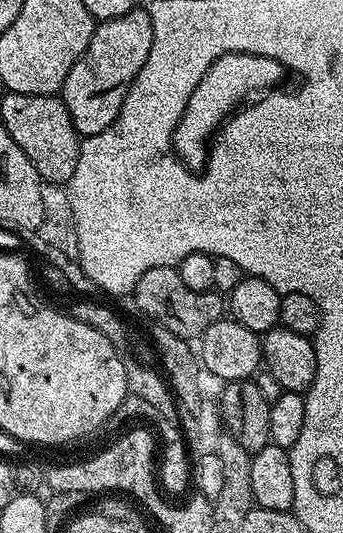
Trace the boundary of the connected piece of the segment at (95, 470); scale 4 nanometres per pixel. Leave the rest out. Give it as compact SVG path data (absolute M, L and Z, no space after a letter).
M141 428L130 430L104 451L96 453L88 459L64 463L52 469L50 467L45 474L47 488L54 493L64 490L80 490L87 495L100 493L104 489L121 490L138 499L147 514L156 511L154 493L161 492L161 488L150 477L150 459L146 457L146 455L150 455L150 446L156 442L156 439L149 428Z

